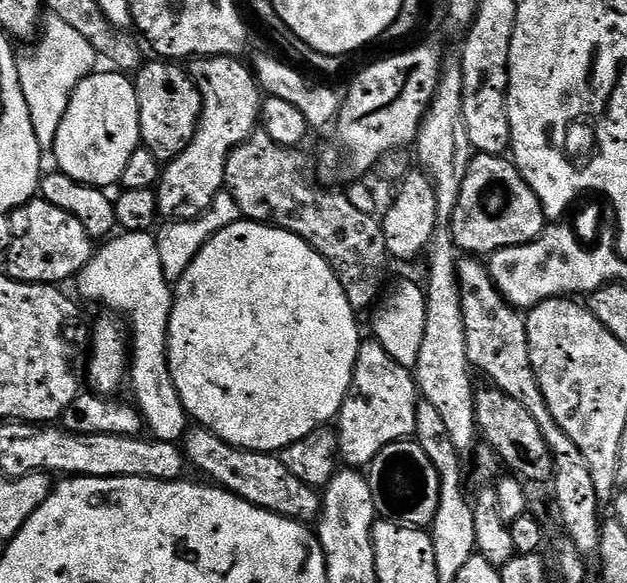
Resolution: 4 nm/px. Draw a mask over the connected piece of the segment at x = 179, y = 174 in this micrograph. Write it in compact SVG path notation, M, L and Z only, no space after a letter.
M203 56L194 63L193 77L203 98L203 115L193 140L172 162L166 163L157 183L159 218L167 222L188 222L199 218L213 204L213 200L223 187L225 164L231 150L237 149L257 129L261 122L261 87L256 75L239 63L235 56Z

